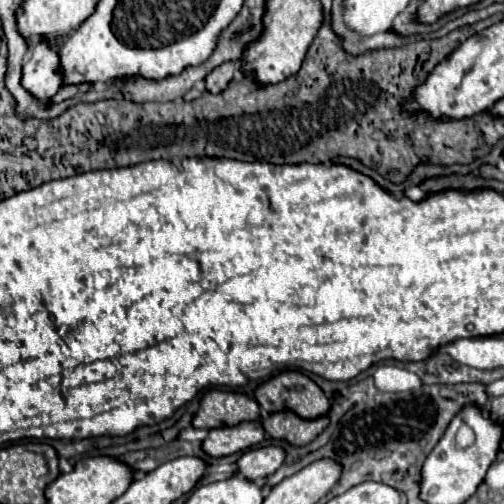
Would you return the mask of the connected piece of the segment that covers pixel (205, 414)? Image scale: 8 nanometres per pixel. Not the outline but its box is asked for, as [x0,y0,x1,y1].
[192,390,260,428]

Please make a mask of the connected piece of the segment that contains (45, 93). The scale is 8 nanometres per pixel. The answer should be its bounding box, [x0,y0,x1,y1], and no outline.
[22,44,62,100]

